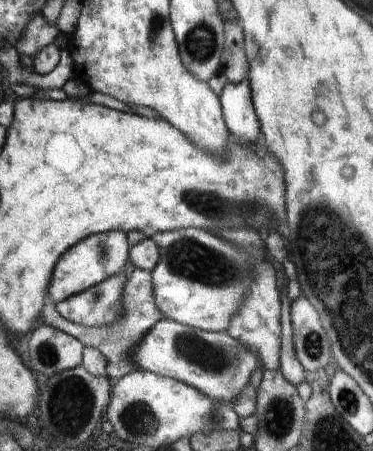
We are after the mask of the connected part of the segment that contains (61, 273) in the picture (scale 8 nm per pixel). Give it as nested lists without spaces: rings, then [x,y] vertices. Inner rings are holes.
[[[124,232],[92,234],[90,237],[84,238],[82,242],[78,242],[68,249],[59,259],[51,277],[48,297],[57,304],[71,298],[72,295],[78,295],[81,291],[98,285],[116,273],[121,273],[124,265],[128,263],[128,253],[131,253],[131,249]]]

